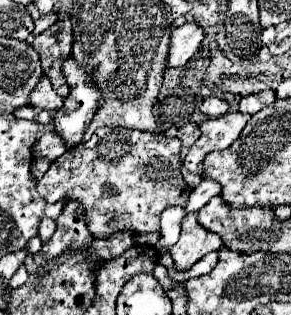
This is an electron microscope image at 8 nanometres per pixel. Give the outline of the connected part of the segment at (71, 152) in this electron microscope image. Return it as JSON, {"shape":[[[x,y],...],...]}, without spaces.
{"shape":[[[98,128],[88,142],[68,148],[50,164],[48,172],[38,180],[38,192],[46,202],[66,196],[80,200],[86,212],[86,226],[94,238],[108,238],[122,230],[158,232],[162,210],[188,202],[190,186],[180,174],[178,154],[180,142],[164,134],[130,128]]]}

